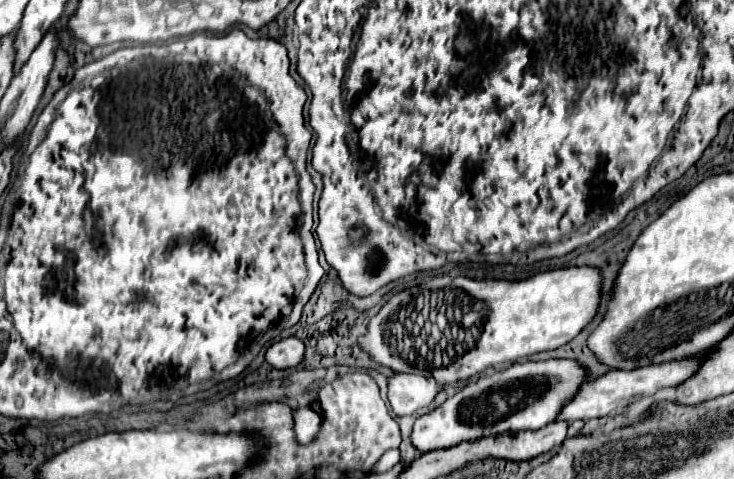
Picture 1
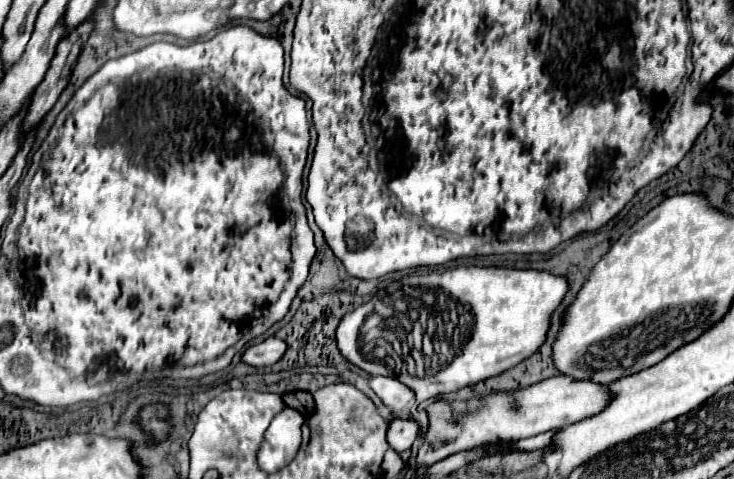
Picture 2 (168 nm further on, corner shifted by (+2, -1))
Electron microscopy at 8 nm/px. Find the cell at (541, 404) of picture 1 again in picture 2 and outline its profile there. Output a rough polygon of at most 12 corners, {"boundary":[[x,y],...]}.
{"boundary":[[390,421],[388,443],[398,453],[412,449],[424,425]]}

